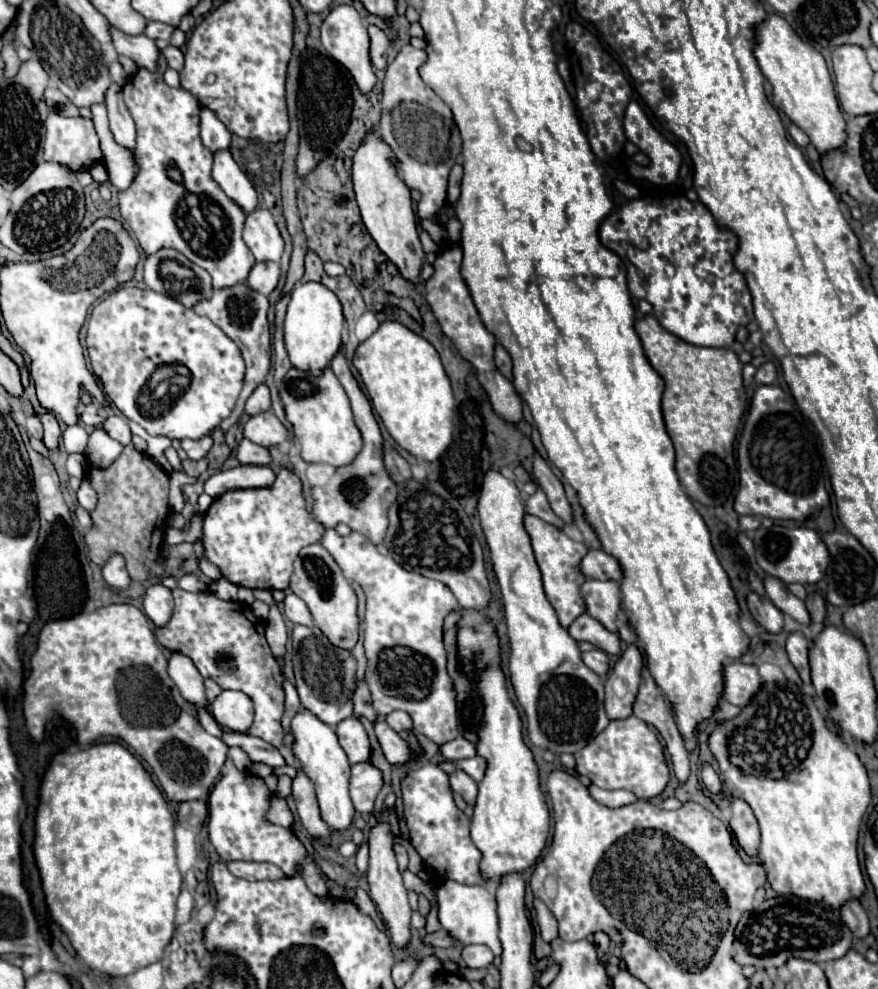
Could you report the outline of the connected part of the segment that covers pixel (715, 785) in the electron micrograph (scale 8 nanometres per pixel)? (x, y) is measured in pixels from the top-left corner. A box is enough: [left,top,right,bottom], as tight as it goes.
[701,764,723,794]

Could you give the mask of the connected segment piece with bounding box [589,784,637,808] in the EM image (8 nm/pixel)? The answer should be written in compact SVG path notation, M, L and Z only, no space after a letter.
M595 784L589 786L589 794L603 806L609 806L609 808L619 808L619 806L627 806L627 804L633 804L637 800L637 796L633 796L633 792L629 790L603 790L603 788L597 788Z

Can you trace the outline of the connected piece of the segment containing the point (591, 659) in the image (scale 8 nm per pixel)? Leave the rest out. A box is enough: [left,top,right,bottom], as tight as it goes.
[583,650,609,678]

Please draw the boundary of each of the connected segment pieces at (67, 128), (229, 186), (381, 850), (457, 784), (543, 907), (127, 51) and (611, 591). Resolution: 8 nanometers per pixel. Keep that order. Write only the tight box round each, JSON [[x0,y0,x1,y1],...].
[[45,112,101,172],[213,150,257,212],[367,820,411,948],[449,770,477,806],[535,900,559,942],[111,28,161,72],[581,580,621,632]]

